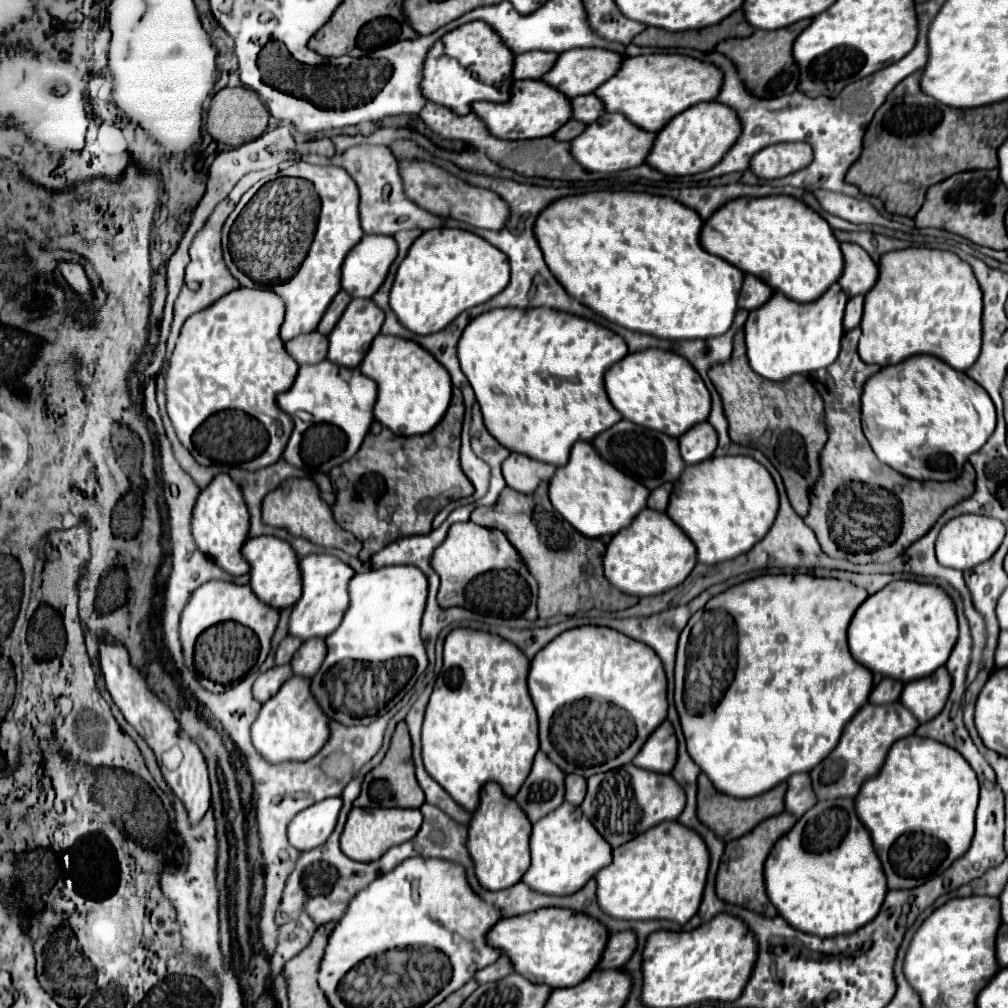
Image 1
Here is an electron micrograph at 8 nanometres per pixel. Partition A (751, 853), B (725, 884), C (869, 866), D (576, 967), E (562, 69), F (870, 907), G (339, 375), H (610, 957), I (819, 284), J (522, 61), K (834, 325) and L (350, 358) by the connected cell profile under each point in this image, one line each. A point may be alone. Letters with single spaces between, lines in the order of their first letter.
A B
C F
D
E
G
H
I
J
K
L

